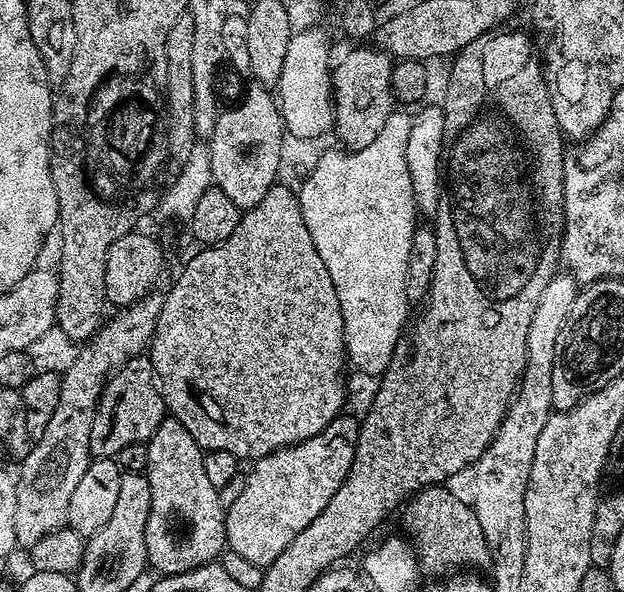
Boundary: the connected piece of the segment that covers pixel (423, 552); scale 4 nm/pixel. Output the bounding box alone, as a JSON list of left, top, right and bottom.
[400,485,490,576]

